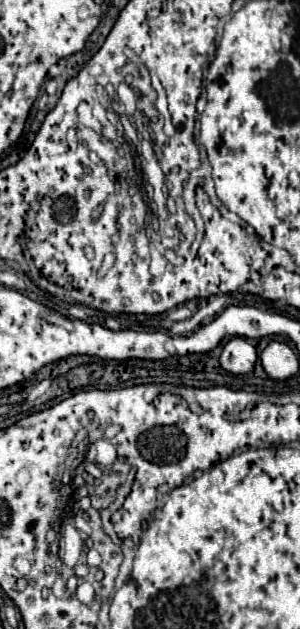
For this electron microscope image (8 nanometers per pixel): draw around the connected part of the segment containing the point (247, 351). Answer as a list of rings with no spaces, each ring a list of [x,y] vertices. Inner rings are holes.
[[[234,337],[234,339],[230,339],[230,341],[224,345],[222,355],[220,355],[220,365],[222,365],[222,369],[226,369],[228,373],[242,375],[242,373],[252,371],[256,359],[258,359],[256,349],[254,349],[246,339]]]

